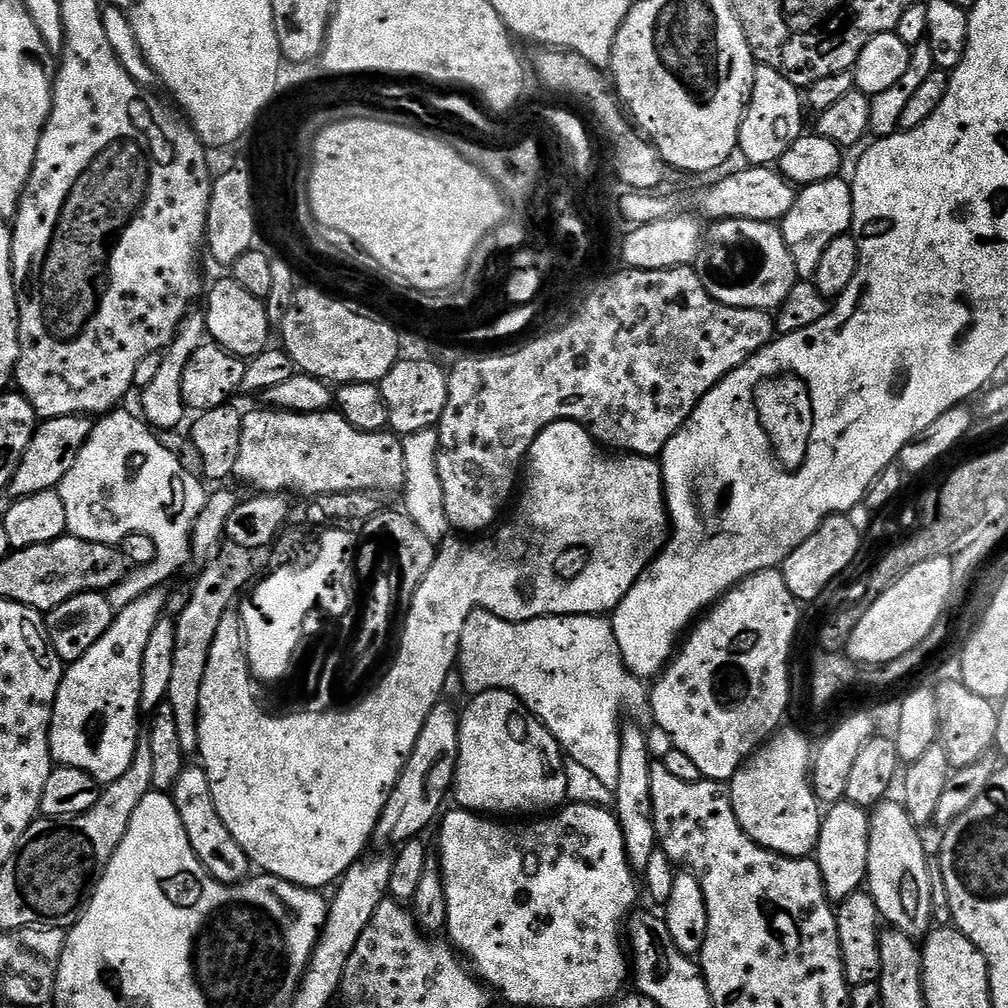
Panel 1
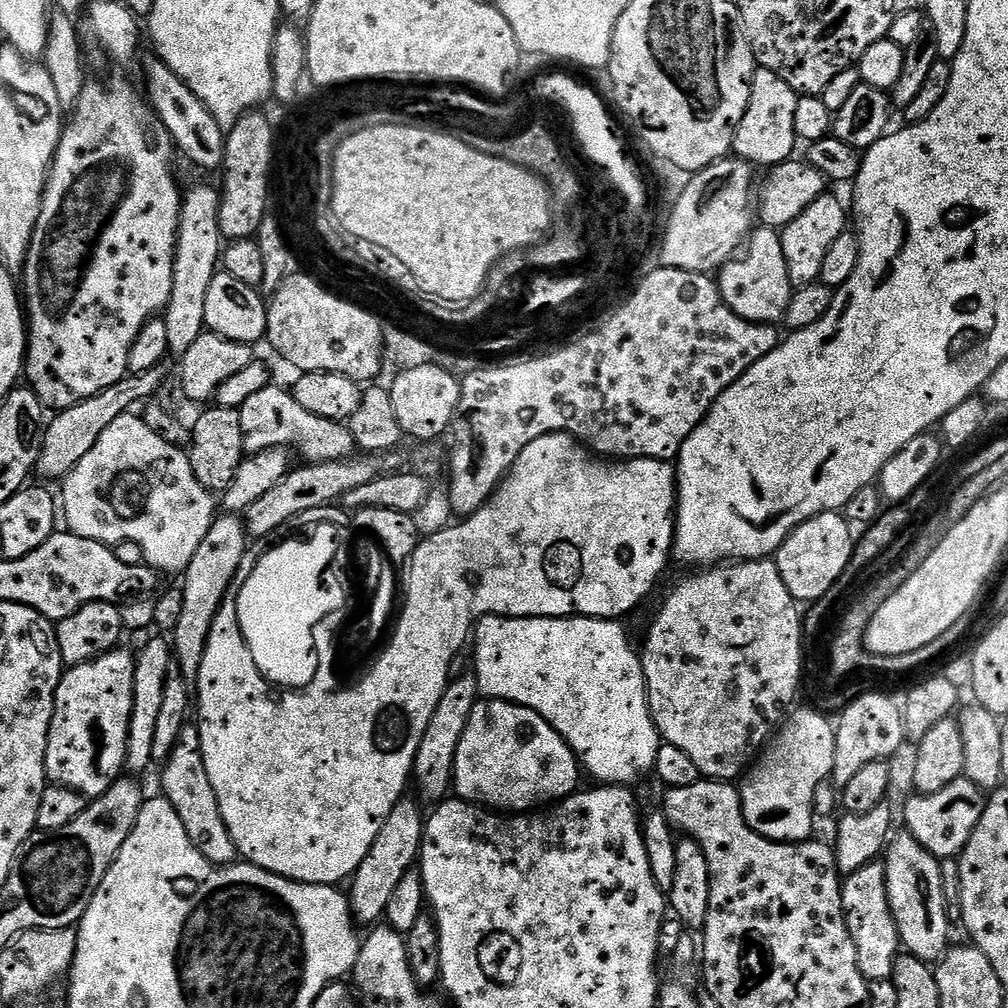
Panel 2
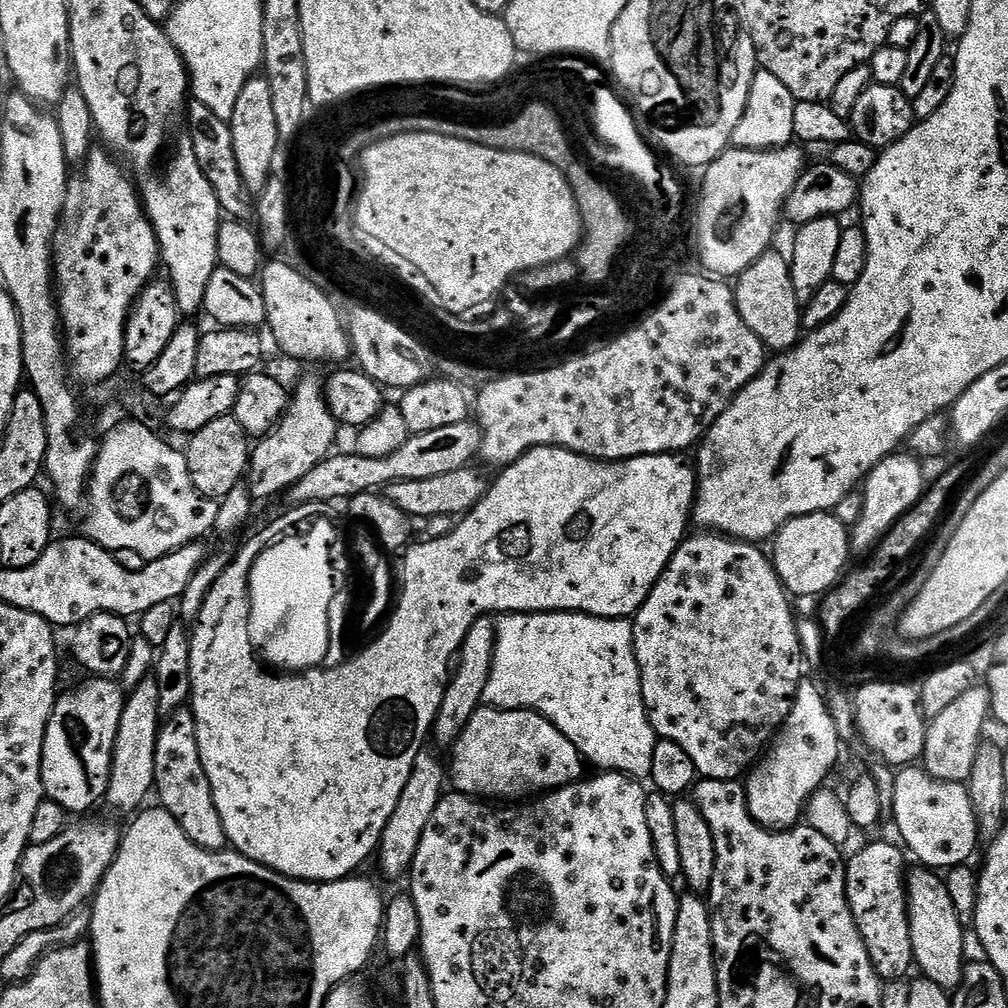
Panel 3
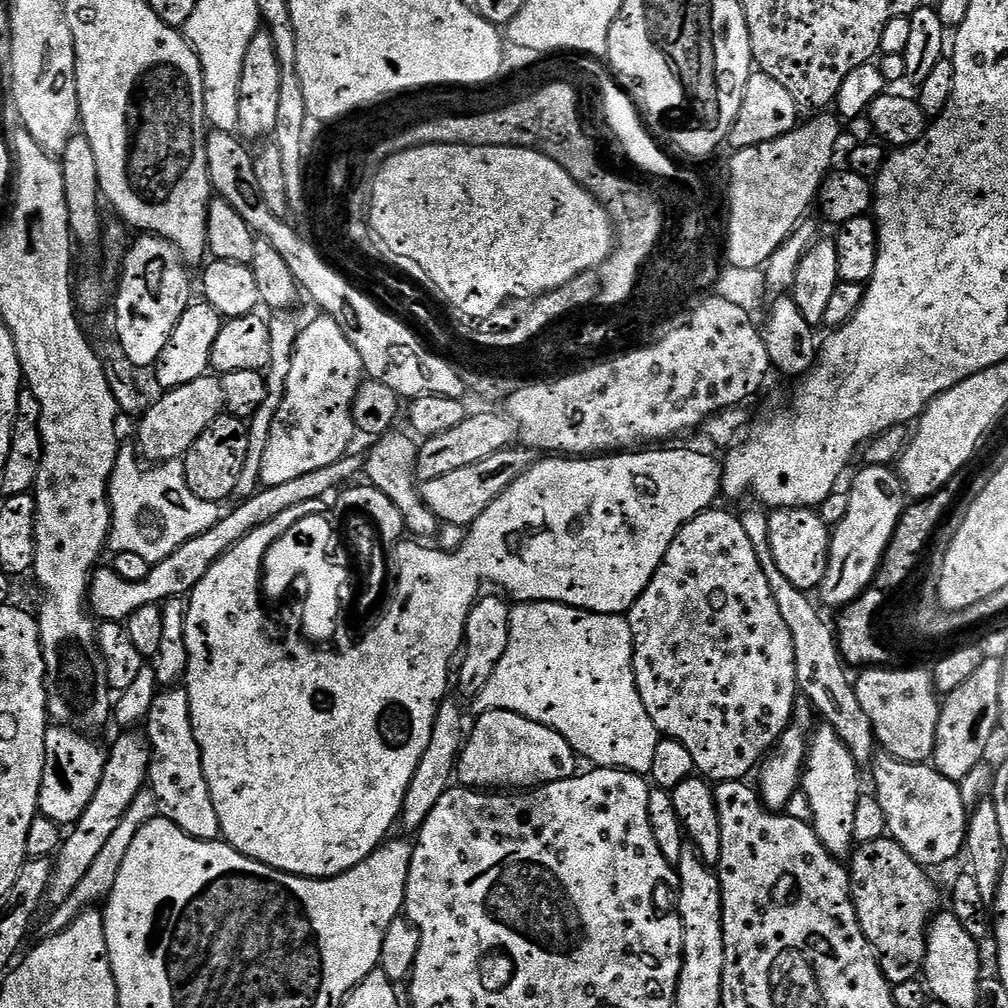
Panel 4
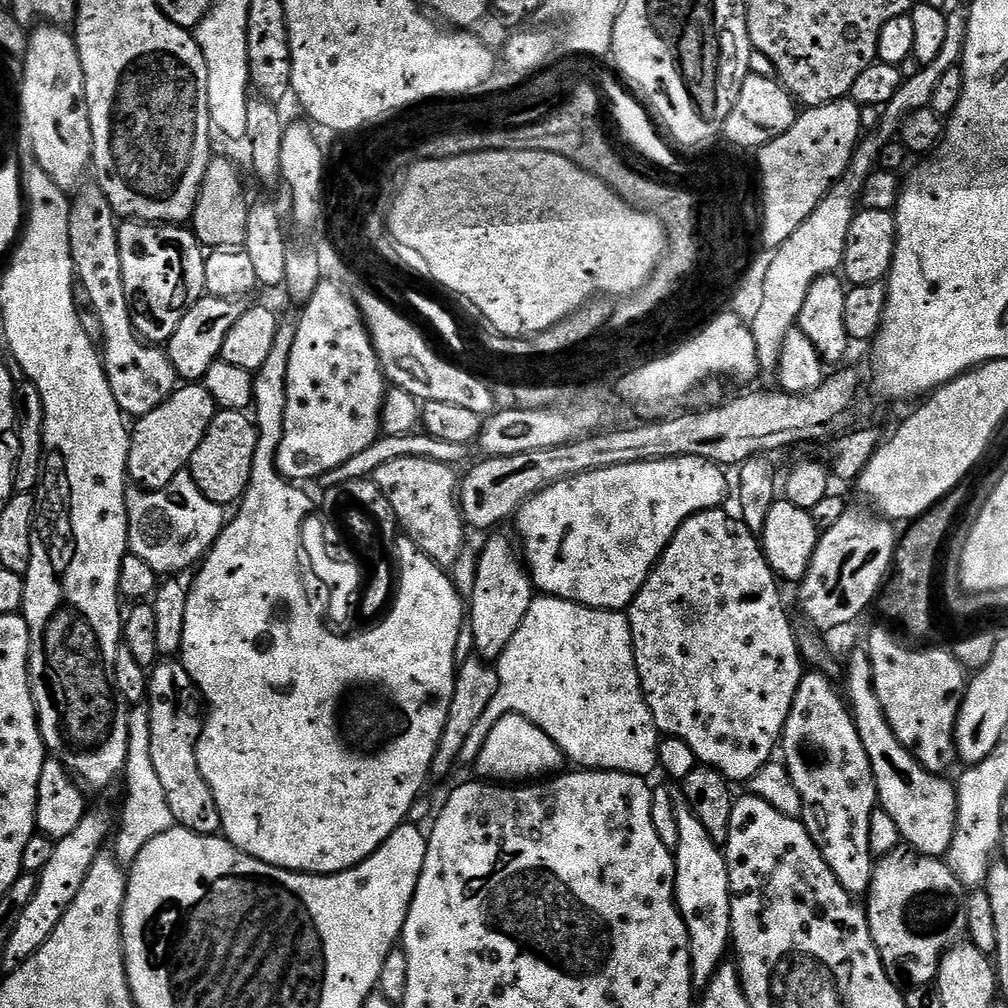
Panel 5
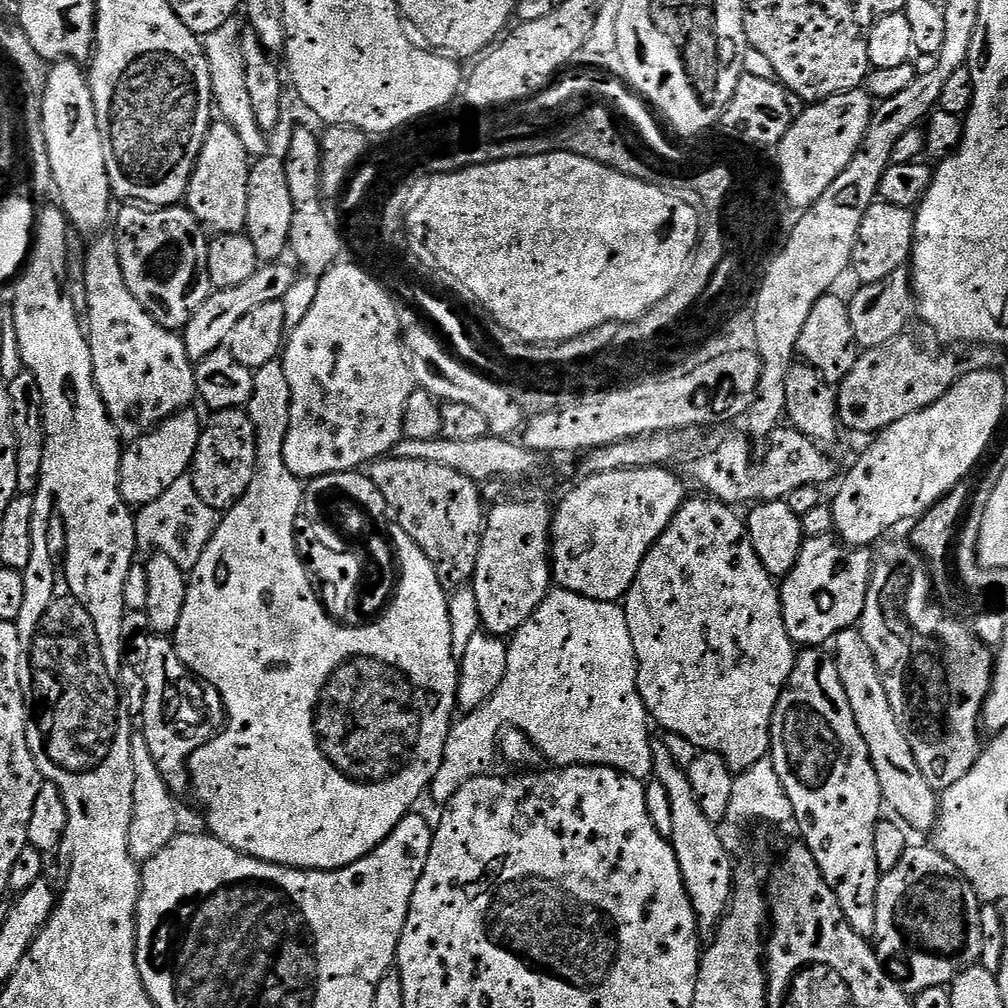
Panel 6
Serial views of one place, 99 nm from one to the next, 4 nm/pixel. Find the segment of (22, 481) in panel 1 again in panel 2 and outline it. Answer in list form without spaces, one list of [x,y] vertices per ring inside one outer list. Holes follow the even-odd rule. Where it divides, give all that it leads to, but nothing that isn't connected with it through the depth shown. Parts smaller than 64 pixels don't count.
[[[158,367],[146,370],[146,374],[129,374],[114,386],[99,392],[94,398],[83,400],[81,404],[75,404],[72,408],[57,411],[53,415],[56,417],[53,420],[51,417],[44,429],[44,441],[36,463],[35,475],[45,476],[46,479],[56,482],[63,481],[64,477],[70,474],[70,470],[74,470],[74,466],[78,466],[78,462],[82,462],[82,458],[90,454],[94,442],[102,438],[102,430],[106,430],[106,426],[114,422],[114,418],[131,413],[135,404],[143,405],[155,397],[152,395],[164,384],[164,371],[163,367]]]

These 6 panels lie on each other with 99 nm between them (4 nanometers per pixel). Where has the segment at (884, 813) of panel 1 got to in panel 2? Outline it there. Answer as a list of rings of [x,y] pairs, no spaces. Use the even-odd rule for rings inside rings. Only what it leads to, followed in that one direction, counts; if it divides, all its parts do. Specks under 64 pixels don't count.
[[[901,834],[887,845],[882,863],[886,870],[886,894],[890,898],[890,910],[898,926],[903,951],[925,962],[940,961],[950,947],[941,861],[931,856],[913,836]]]

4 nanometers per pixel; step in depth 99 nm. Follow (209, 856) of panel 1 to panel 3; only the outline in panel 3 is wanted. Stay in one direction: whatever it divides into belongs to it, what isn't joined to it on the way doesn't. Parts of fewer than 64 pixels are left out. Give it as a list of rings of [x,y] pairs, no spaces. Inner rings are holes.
[[[191,707],[178,709],[161,723],[158,742],[154,750],[154,792],[160,795],[159,807],[165,808],[182,826],[186,838],[207,852],[222,852],[229,847],[226,826],[222,826],[222,814],[214,806],[214,794],[210,790],[210,778],[206,778],[206,766],[202,766],[202,754],[198,754],[196,715]]]

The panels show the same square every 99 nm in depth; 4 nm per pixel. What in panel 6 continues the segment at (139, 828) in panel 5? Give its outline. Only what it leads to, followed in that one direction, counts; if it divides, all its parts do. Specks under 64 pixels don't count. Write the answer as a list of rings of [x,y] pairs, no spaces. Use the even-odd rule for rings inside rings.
[[[136,738],[132,742],[132,761],[136,774],[134,782],[134,810],[132,811],[132,822],[130,824],[130,854],[137,864],[143,866],[154,854],[158,854],[175,836],[181,835],[180,816],[176,813],[177,797],[173,796],[166,782],[162,782],[162,774],[150,754],[150,746],[144,744],[143,739]]]

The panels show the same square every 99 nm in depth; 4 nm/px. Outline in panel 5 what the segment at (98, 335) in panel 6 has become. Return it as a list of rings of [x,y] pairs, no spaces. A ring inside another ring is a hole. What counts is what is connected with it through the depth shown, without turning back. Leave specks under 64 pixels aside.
[[[88,182],[71,197],[70,250],[77,281],[86,286],[90,306],[102,322],[102,359],[114,390],[114,398],[125,417],[139,418],[150,414],[178,387],[178,377],[163,347],[149,344],[134,330],[126,290],[122,282],[122,258],[118,250],[118,217],[99,184]]]

